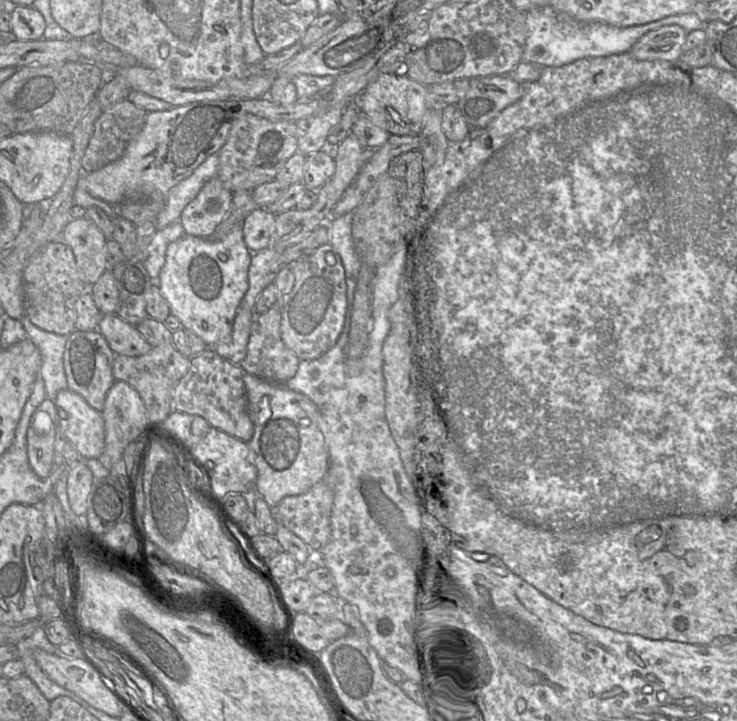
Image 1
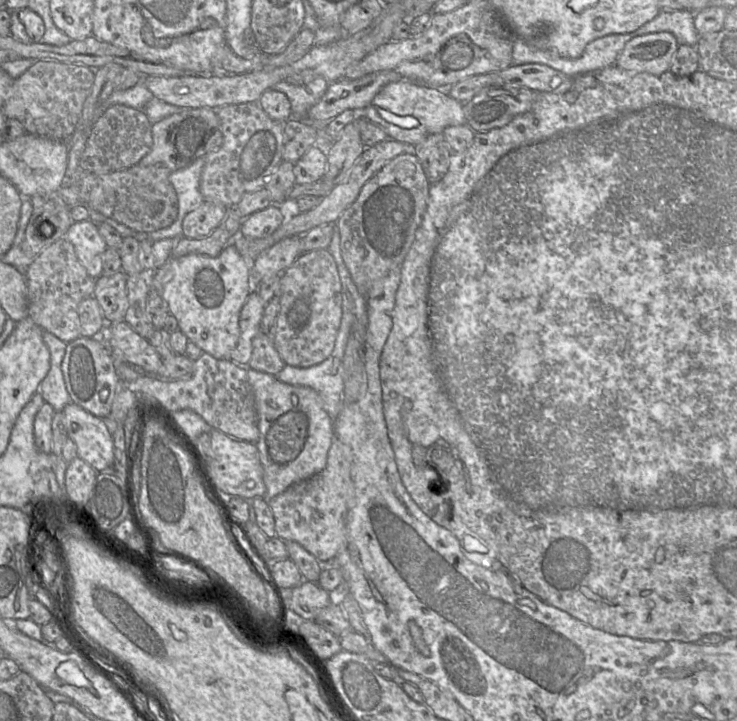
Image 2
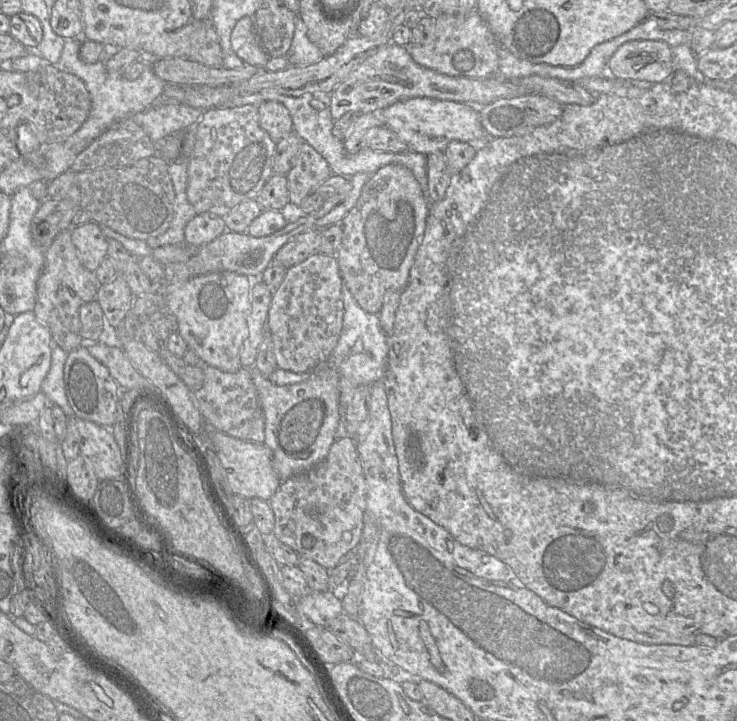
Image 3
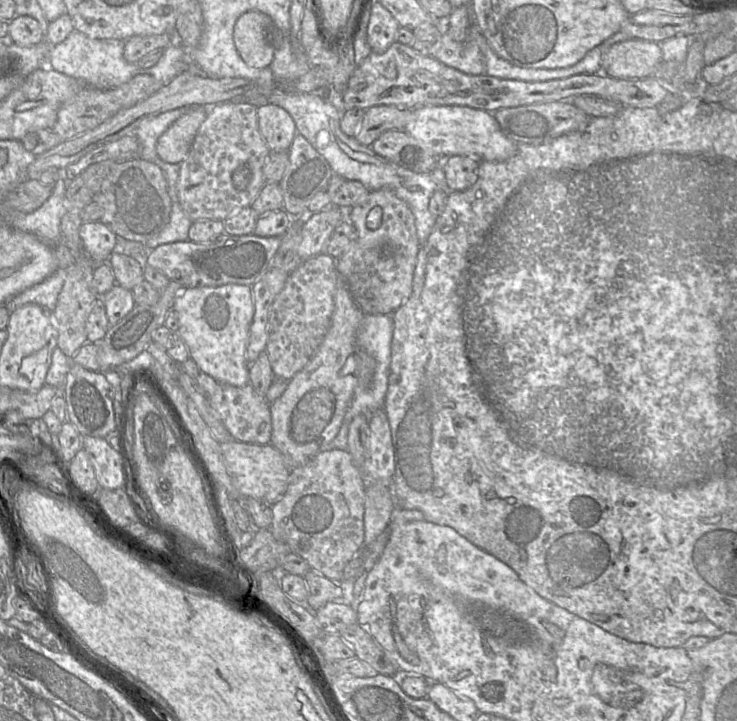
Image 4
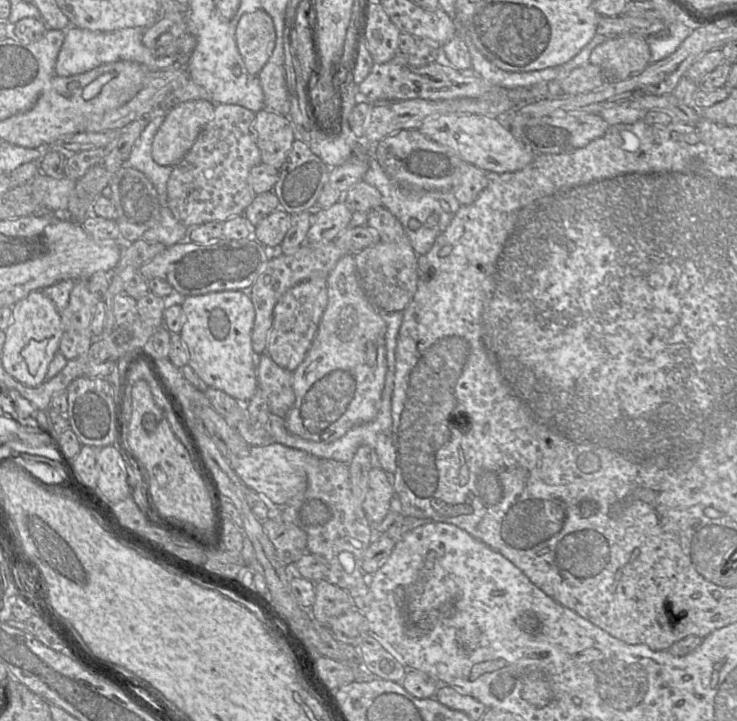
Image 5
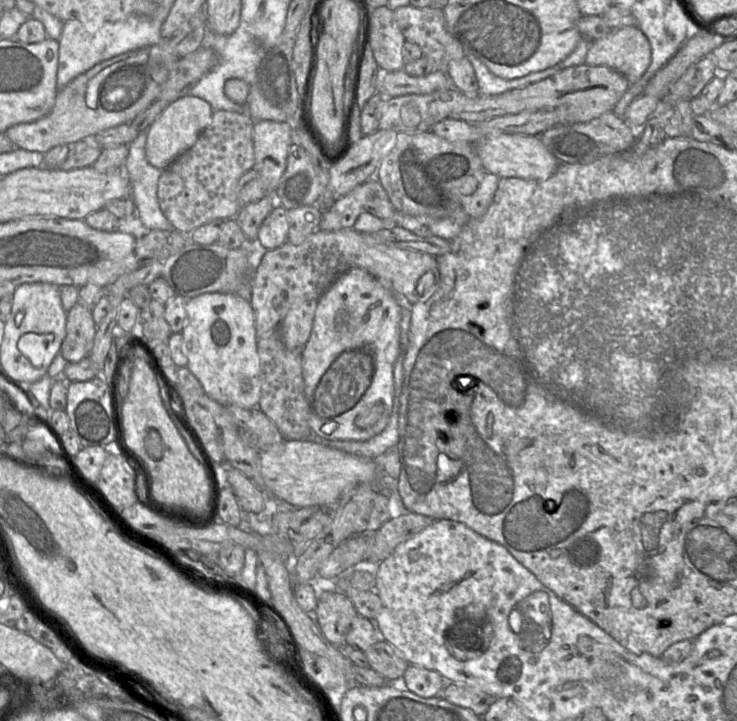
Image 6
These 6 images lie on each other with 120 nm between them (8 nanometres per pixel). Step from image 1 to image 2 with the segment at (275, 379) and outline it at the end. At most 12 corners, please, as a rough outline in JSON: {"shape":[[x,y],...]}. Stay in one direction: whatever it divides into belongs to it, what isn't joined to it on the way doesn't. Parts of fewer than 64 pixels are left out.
{"shape":[[253,338],[246,368],[276,376],[285,366],[273,339]]}

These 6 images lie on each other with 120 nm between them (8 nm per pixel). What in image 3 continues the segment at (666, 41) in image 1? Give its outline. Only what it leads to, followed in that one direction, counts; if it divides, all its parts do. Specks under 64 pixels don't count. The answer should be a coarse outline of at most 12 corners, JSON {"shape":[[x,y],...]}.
{"shape":[[662,40],[621,45],[606,71],[616,79],[668,81],[672,48]]}

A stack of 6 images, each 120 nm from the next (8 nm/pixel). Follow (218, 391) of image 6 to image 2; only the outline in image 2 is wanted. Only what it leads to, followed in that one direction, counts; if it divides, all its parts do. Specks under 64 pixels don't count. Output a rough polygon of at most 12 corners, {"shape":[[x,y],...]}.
{"shape":[[233,244],[173,259],[162,298],[179,330],[229,359],[258,280]]}

